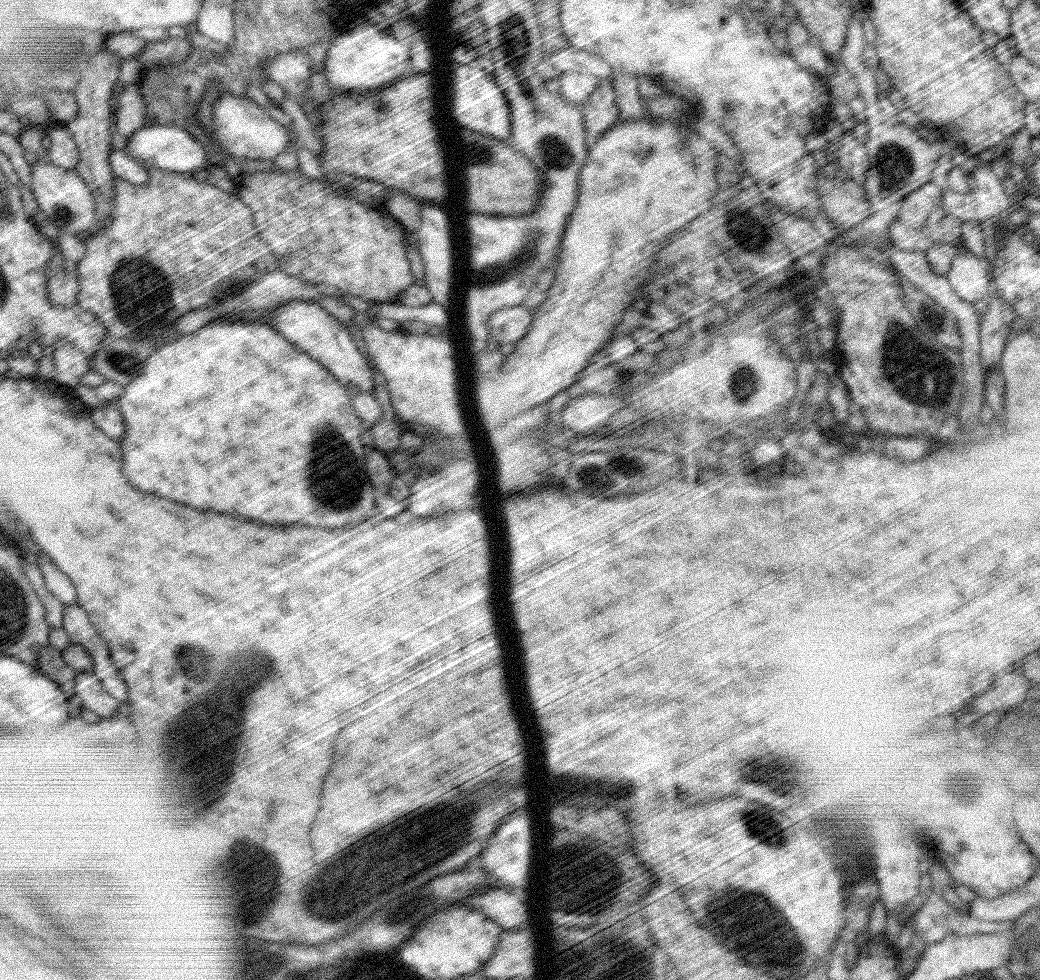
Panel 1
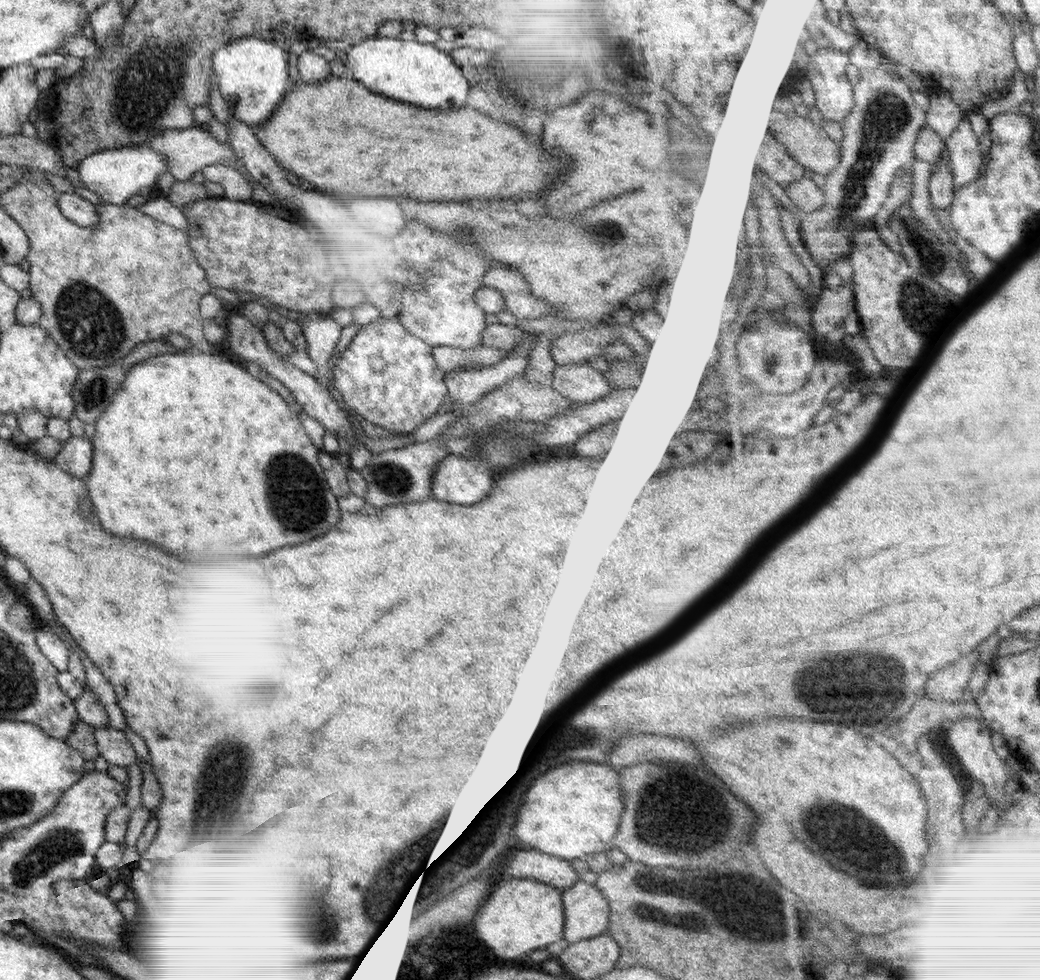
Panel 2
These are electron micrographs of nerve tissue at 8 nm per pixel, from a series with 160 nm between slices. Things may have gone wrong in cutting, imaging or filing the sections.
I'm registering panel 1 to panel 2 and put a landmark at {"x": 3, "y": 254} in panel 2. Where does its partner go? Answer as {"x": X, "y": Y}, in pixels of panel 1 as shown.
{"x": 63, "y": 210}

